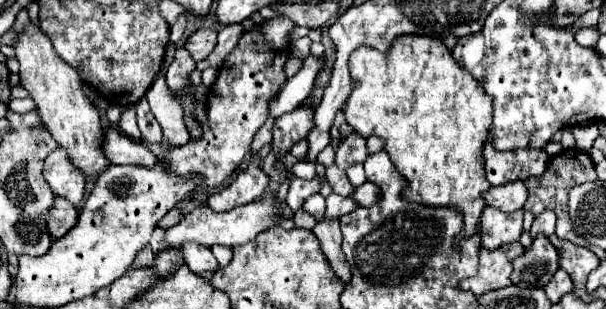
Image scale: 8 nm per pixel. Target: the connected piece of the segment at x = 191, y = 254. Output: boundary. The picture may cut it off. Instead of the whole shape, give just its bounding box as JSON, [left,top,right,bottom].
[179,241,217,275]

